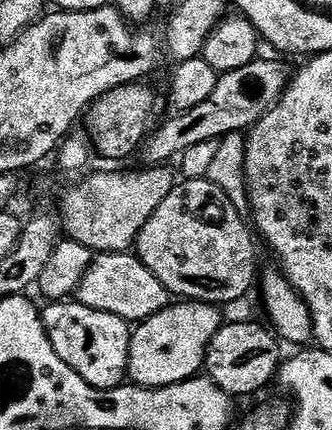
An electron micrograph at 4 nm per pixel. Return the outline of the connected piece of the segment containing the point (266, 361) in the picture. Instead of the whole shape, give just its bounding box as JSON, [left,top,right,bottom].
[204,322,283,394]

